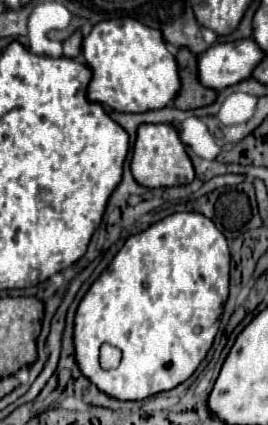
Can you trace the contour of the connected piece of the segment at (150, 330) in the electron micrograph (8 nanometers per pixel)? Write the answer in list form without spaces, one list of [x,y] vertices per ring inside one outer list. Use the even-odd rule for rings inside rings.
[[[196,212],[166,216],[148,230],[130,236],[116,254],[112,268],[90,286],[76,312],[74,346],[82,374],[102,392],[118,400],[144,400],[158,392],[172,390],[194,374],[210,350],[220,326],[224,302],[228,298],[230,250],[224,234],[214,222]],[[112,344],[122,350],[122,362],[114,370],[100,368],[100,346]]]

